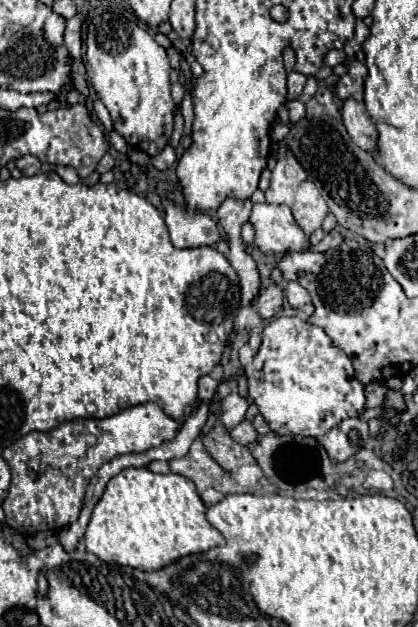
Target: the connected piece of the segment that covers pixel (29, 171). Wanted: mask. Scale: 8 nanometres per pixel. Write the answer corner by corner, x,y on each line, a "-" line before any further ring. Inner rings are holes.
22,156
16,160
16,168
24,174
24,176
34,176
40,170
40,160
34,156

